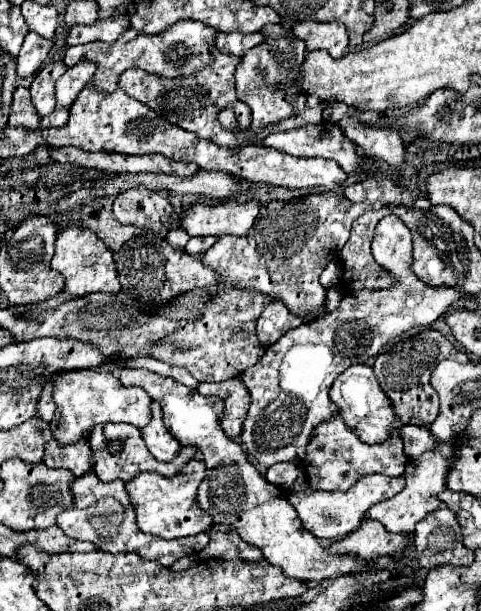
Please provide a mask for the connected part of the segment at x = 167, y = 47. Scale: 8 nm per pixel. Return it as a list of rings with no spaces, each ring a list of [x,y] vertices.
[[[177,21],[177,25],[171,25],[165,33],[159,35],[145,35],[135,33],[131,27],[115,41],[115,43],[89,43],[89,45],[77,45],[69,47],[65,51],[63,63],[67,67],[79,63],[81,57],[87,57],[87,61],[97,63],[97,71],[89,79],[87,87],[97,89],[99,93],[113,93],[113,89],[119,87],[119,77],[127,69],[143,69],[161,77],[177,79],[177,77],[189,77],[195,75],[205,65],[213,63],[211,47],[215,45],[217,29],[209,29],[207,25],[201,25],[201,21]]]

